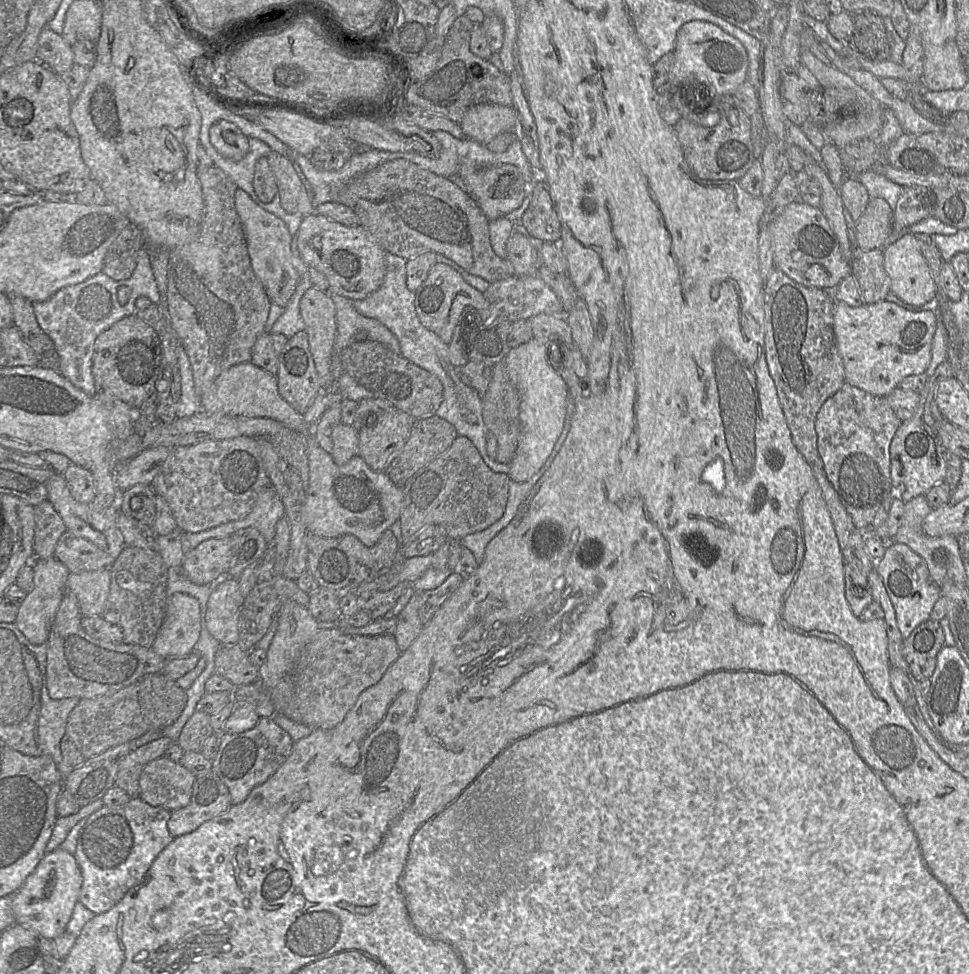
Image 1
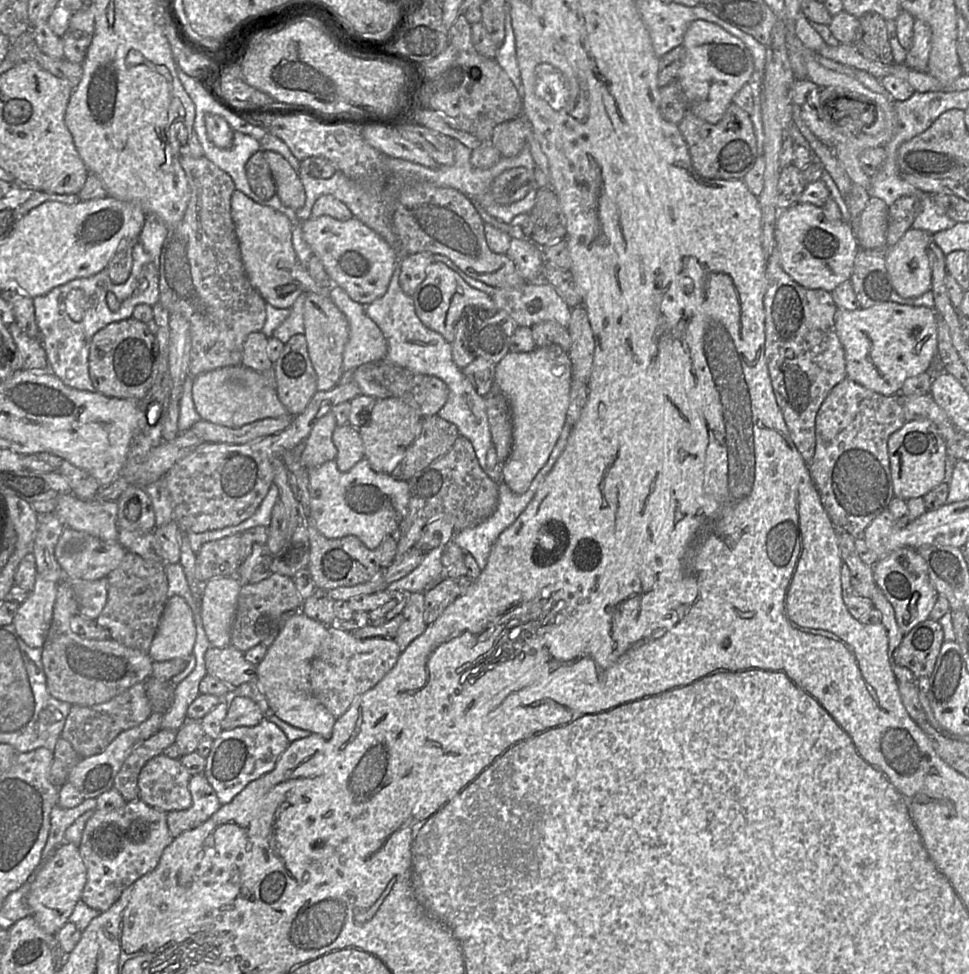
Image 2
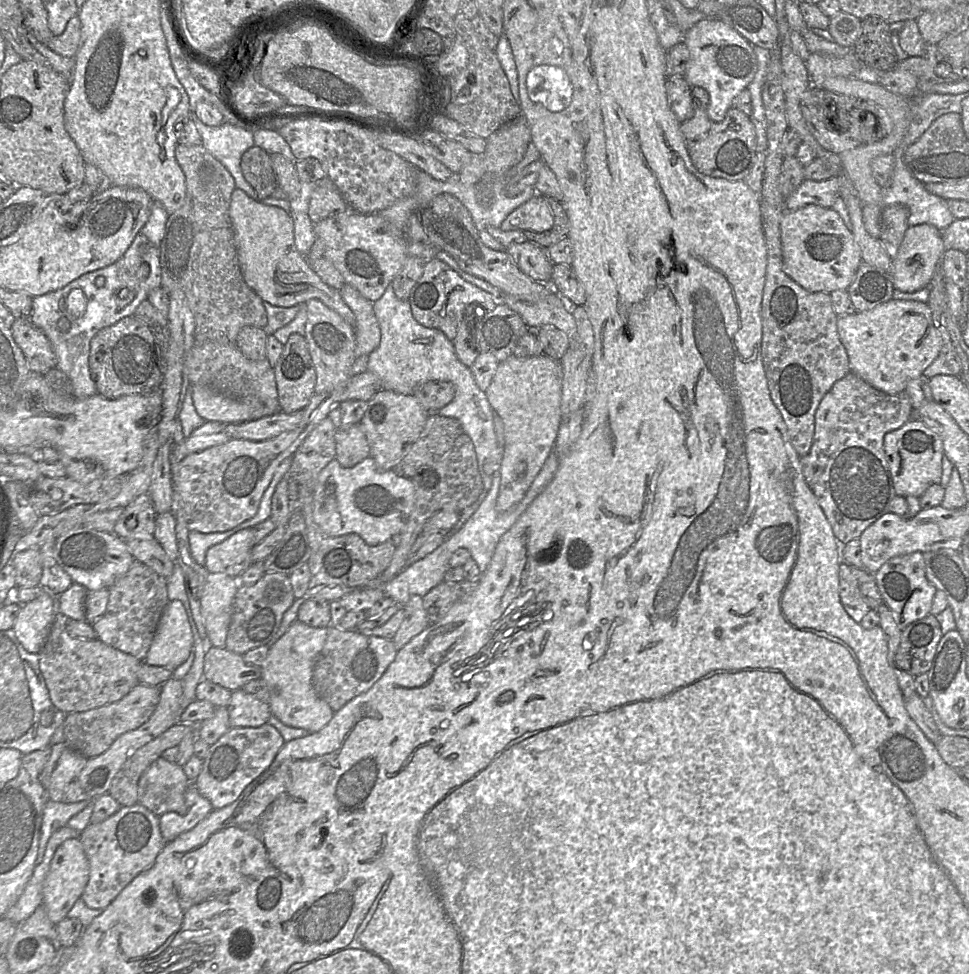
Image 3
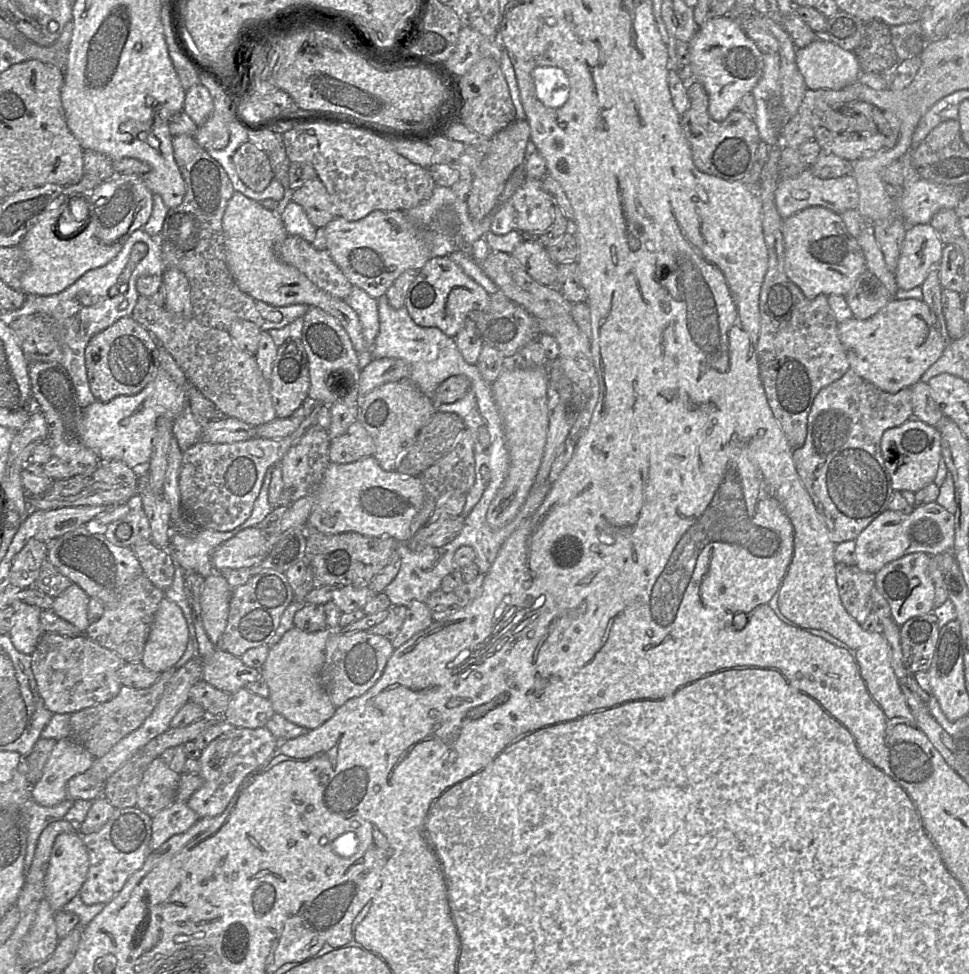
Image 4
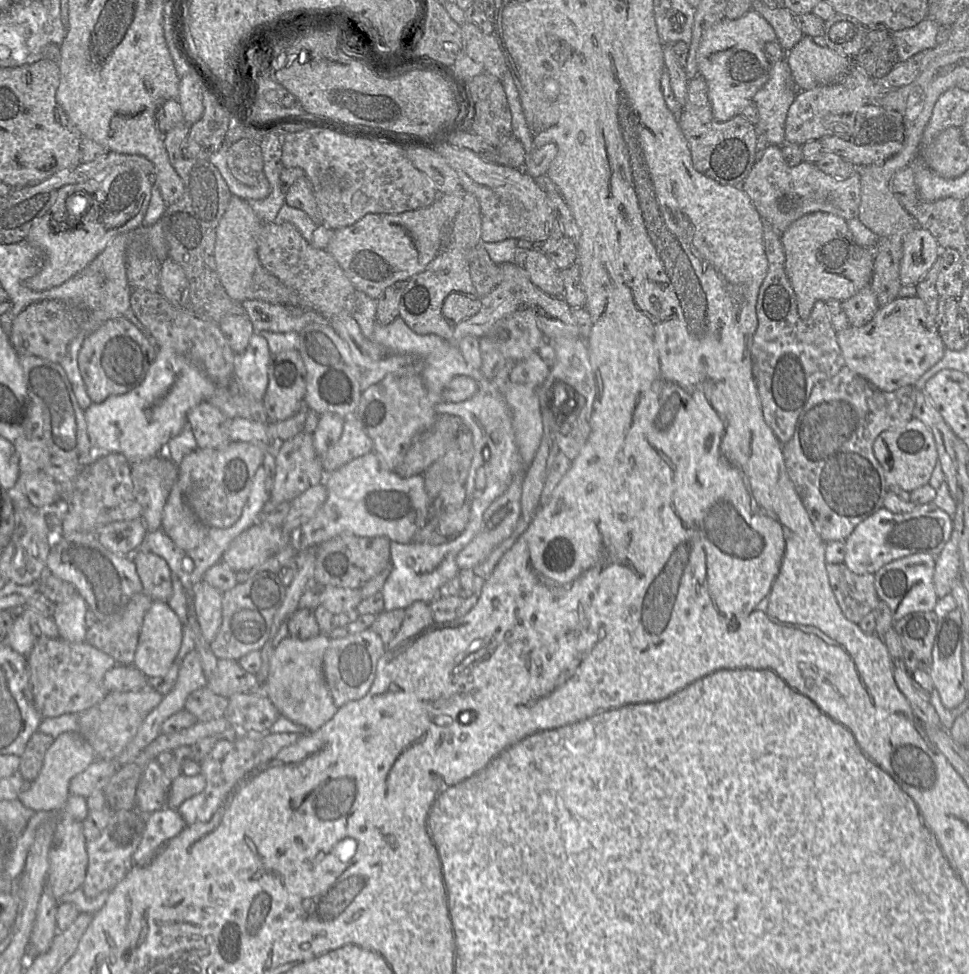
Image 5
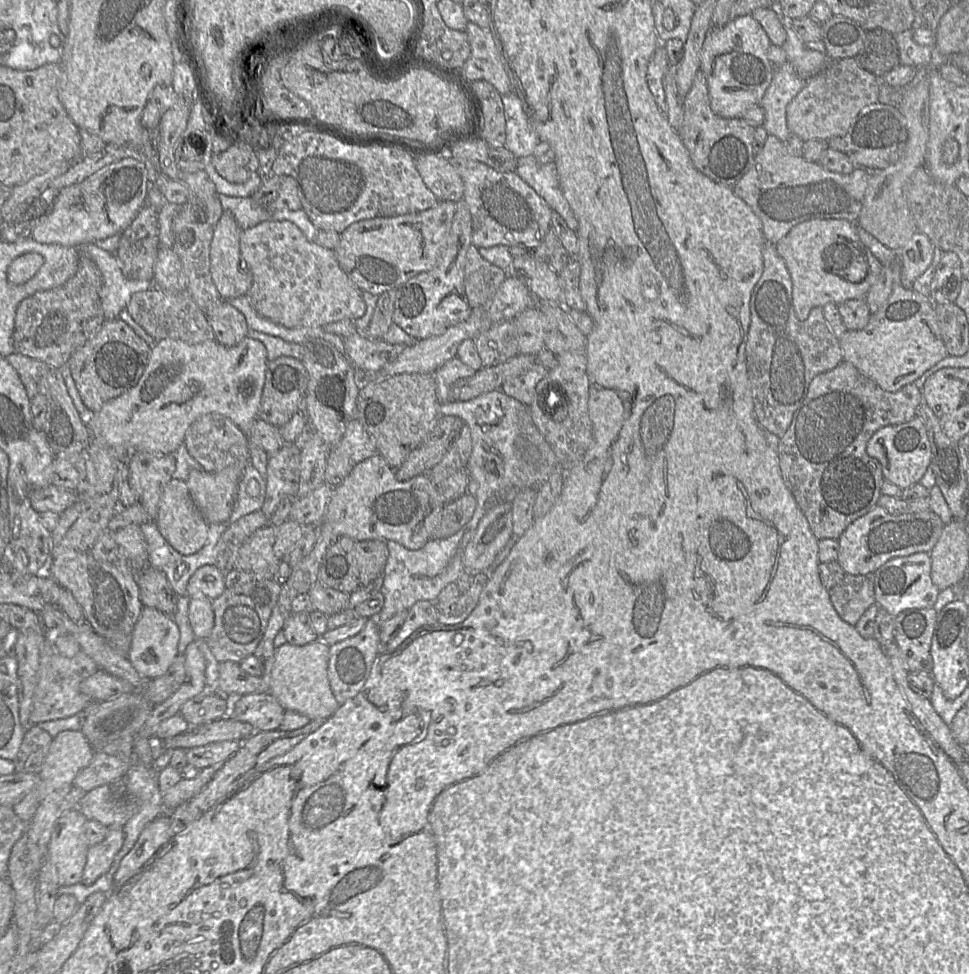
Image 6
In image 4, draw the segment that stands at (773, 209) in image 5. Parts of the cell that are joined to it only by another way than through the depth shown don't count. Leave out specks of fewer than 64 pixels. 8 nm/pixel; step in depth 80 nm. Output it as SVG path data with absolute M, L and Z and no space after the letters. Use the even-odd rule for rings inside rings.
M807 167L797 178L780 179L775 190L775 205L780 217L784 220L795 213L812 206L820 206L837 214L858 208L858 187L852 174L820 179L815 177Z

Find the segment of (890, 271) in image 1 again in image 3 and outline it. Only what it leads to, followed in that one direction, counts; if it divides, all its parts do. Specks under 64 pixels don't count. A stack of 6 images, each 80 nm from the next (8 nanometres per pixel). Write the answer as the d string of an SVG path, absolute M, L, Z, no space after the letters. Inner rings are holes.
M919 224L907 228L898 252L892 259L891 277L895 289L911 293L929 287L935 267L940 264L945 252L940 232L930 224Z

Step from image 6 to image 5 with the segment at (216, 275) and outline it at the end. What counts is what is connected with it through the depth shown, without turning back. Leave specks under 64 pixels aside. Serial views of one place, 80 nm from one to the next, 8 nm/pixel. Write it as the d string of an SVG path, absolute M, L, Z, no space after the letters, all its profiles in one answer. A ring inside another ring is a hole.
M232 195L216 230L214 257L221 284L235 301L262 300L271 304L299 306L300 295L269 273L257 254L258 239L263 223L247 200Z

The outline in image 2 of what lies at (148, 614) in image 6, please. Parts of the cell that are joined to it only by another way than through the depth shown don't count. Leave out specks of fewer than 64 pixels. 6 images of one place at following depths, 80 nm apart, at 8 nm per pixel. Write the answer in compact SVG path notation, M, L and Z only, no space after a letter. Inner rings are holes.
M180 596L169 598L148 655L154 662L181 658L188 663L195 641L196 626L192 609Z

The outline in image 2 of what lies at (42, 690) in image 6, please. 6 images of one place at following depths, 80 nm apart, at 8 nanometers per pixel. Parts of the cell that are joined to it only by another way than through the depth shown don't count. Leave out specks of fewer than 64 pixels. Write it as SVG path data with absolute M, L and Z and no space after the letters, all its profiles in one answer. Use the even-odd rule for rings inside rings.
M71 582L58 583L53 616L42 648L42 664L47 689L52 697L71 705L93 706L109 701L133 685L144 682L152 673L148 653L108 640L95 640L74 633L70 620L79 614Z

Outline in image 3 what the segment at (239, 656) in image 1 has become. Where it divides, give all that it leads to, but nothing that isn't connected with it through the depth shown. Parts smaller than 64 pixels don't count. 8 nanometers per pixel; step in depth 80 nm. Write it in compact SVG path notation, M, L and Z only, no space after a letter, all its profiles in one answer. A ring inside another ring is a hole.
M212 646L204 656L203 679L235 691L249 681L261 679L261 668L248 665L242 655L225 647Z

